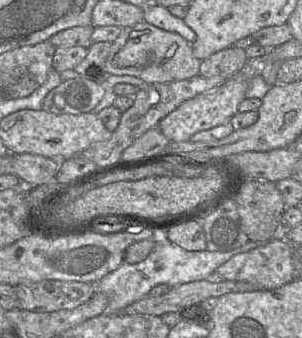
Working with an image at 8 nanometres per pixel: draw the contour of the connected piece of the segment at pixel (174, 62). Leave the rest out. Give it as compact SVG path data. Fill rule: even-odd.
M145 21L122 28L119 36L111 43L105 70L111 75L130 75L148 84L181 81L199 75L201 60L192 51L192 43L177 33L168 32Z

